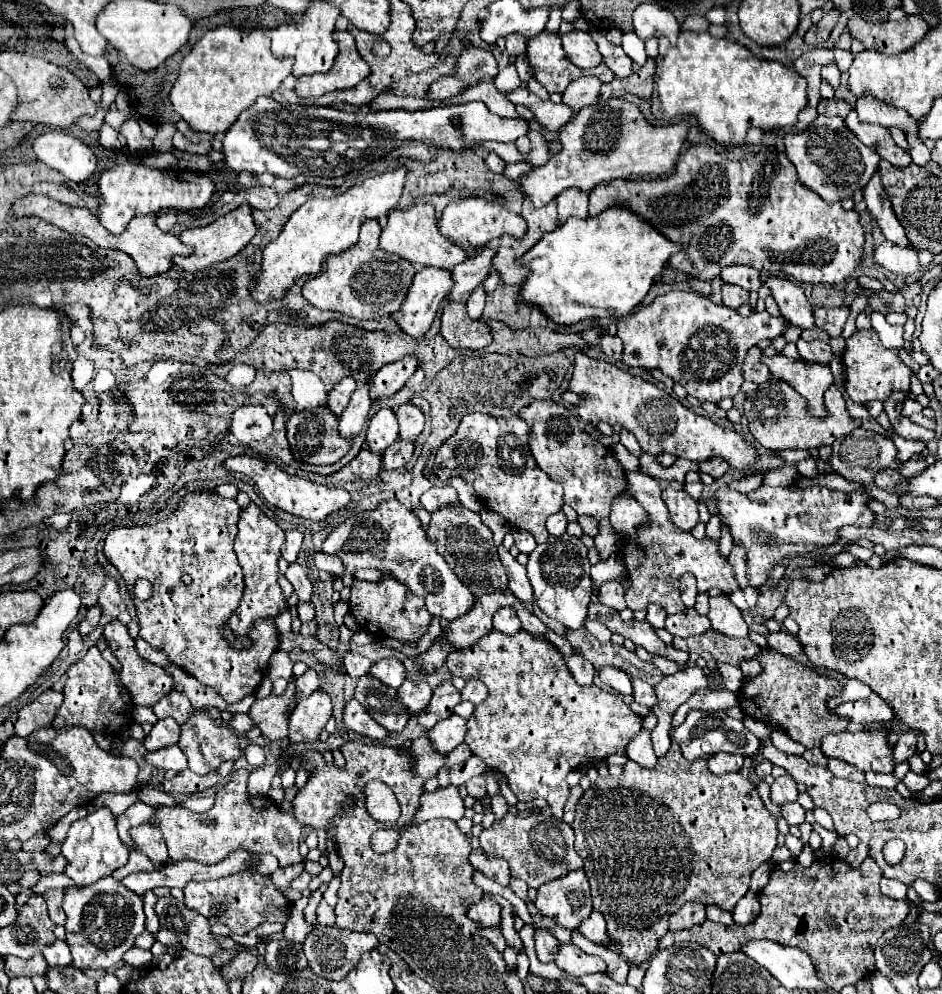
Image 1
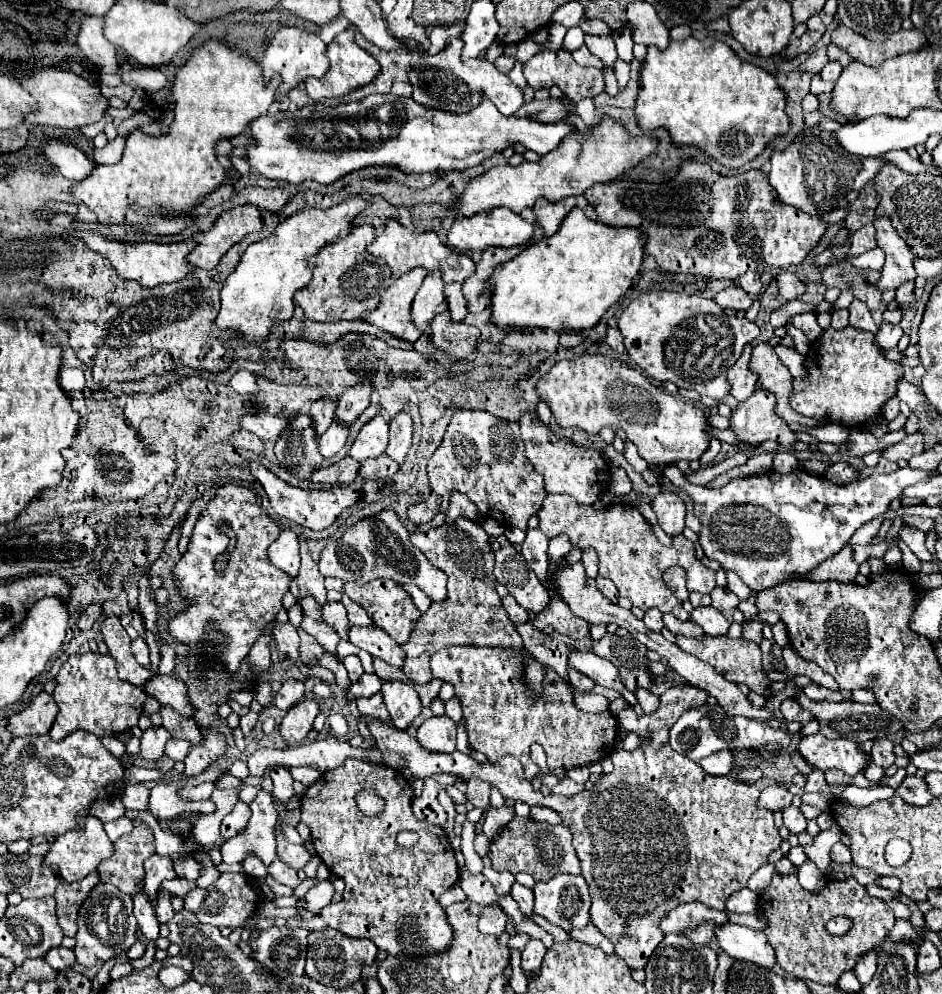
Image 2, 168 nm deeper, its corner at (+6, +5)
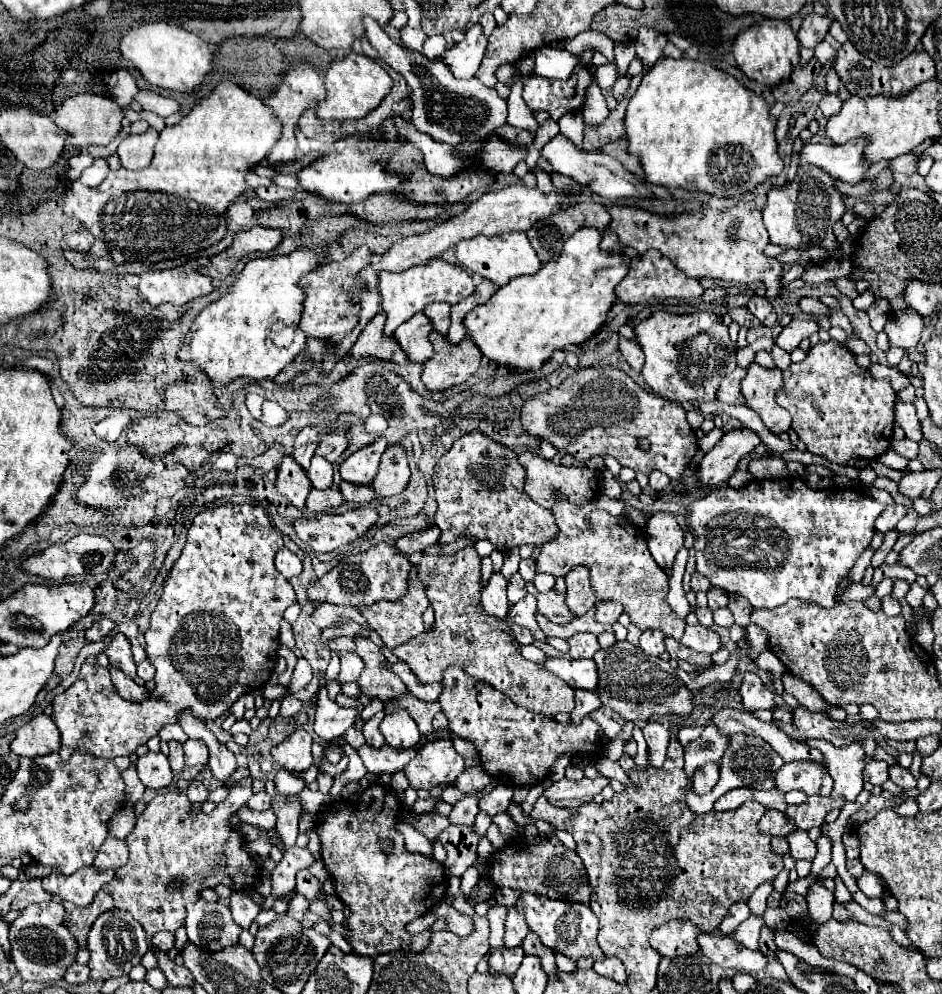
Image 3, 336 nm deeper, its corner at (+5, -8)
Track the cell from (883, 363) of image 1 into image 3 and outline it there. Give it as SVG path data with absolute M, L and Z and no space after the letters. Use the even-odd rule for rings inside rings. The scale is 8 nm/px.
M828 340L828 342L824 342L824 344L818 342L816 346L812 346L812 348L808 350L808 354L806 354L806 358L804 358L802 362L790 364L790 368L784 370L784 388L782 388L782 392L778 392L776 402L792 414L792 428L796 430L798 438L806 444L808 452L818 454L818 456L824 456L824 458L828 458L828 460L834 462L834 464L848 464L848 460L852 460L852 458L878 458L880 454L884 454L884 452L890 448L892 430L894 430L894 402L896 402L896 392L892 390L890 380L876 380L876 378L872 378L870 370L868 370L868 368L862 368L862 366L856 362L856 356L854 356L846 346L842 346L842 344L834 342L834 340Z

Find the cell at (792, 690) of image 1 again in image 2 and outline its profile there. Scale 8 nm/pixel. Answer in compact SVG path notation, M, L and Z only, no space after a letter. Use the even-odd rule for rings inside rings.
M795 699L783 701L783 703L781 703L781 713L783 713L783 717L785 717L787 721L797 721L797 723L801 723L801 725L805 725L807 721L813 719L813 715L811 715L809 711L801 709L801 705L799 705Z

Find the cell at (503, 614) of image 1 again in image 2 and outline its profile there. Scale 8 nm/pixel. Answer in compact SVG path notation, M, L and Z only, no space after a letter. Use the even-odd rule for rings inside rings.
M507 595L507 597L503 597L503 607L505 607L505 611L509 613L509 619L517 625L517 623L527 623L529 621L529 613L527 613L527 609L523 609L517 601L515 601L515 597L511 597L511 595Z

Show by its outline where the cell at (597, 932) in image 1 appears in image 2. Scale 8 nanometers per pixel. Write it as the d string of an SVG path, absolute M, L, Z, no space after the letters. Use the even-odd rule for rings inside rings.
M589 923L583 929L573 929L571 937L575 941L579 941L579 943L585 943L585 945L591 945L591 947L599 947L605 953L613 953L613 945L609 945L609 941L605 939L605 935L601 935L599 929L593 923Z

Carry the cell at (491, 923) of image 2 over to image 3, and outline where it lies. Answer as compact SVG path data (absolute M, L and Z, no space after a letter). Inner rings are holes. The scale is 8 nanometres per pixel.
M490 948L490 966L498 970L496 974L506 974L508 978L514 976L520 962L524 958L524 952L520 948Z

